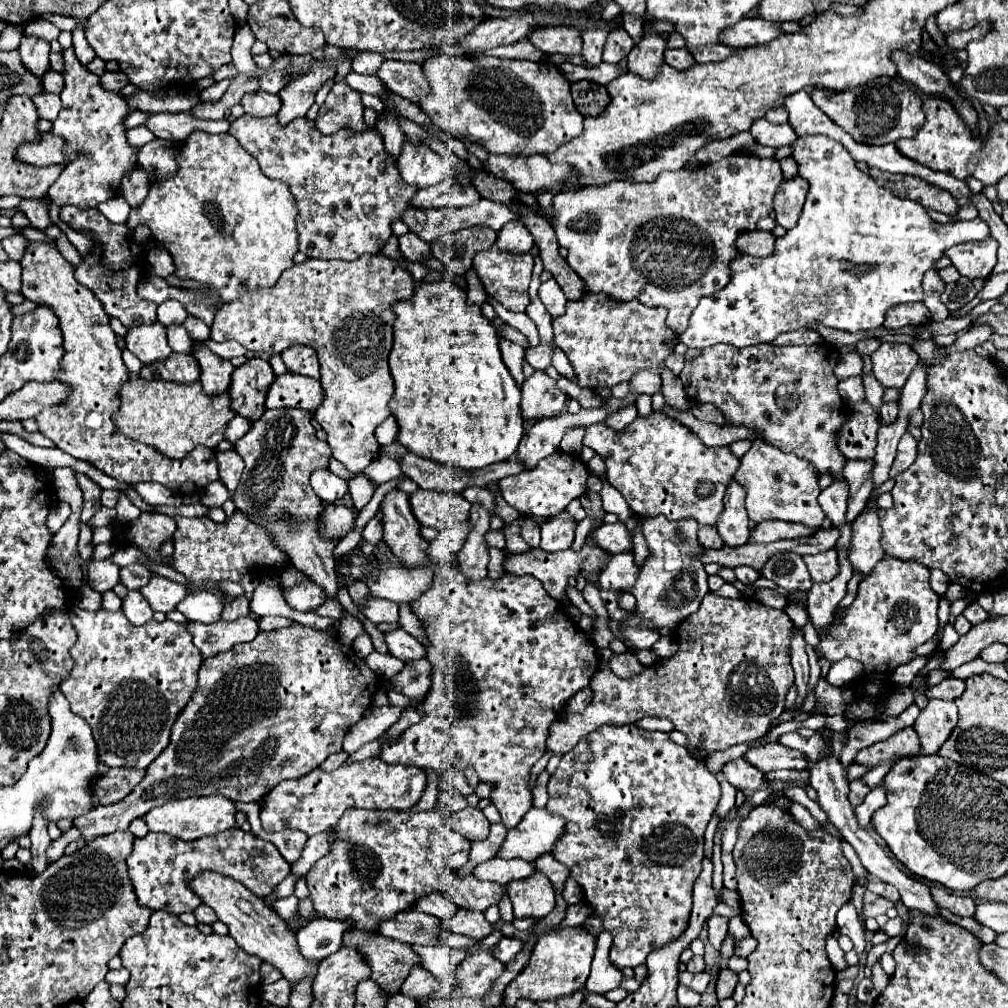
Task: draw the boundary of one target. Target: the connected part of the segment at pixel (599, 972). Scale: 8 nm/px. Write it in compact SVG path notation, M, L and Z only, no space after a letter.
M602 931L596 941L596 955L592 961L592 973L588 977L586 989L590 993L604 995L616 987L622 987L628 993L634 993L640 987L640 983L636 979L624 979L622 971L610 963L610 957L608 957L610 943L612 943L612 935L608 931Z

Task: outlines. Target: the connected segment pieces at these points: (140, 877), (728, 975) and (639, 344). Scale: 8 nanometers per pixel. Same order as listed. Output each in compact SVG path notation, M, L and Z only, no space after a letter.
M242 829L208 835L204 839L196 839L196 843L184 843L164 833L148 833L144 839L136 839L134 851L126 863L140 905L146 905L154 911L162 909L172 915L194 911L200 905L198 895L188 889L188 879L202 869L230 875L258 897L270 895L276 885L290 873L290 865L280 859L276 845L254 837L252 833L244 833Z
M722 969L720 977L718 977L718 983L716 983L716 995L718 995L718 999L732 997L736 985L738 985L738 975L734 971L730 971L730 969Z
M588 295L582 301L568 301L566 313L552 321L554 343L568 355L580 387L596 389L630 381L640 369L662 373L664 359L670 355L664 341L676 337L666 327L666 311L644 307L642 303L616 303L608 295Z

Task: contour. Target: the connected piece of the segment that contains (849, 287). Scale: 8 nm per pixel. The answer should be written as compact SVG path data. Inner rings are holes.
M802 135L792 145L790 157L798 163L798 175L810 183L802 217L798 225L776 239L774 255L756 259L740 255L730 263L732 279L728 287L716 295L700 299L694 309L688 329L680 335L686 347L712 347L716 343L730 343L736 347L748 347L756 343L768 343L780 333L806 327L814 321L842 331L872 331L884 323L884 313L898 303L922 301L922 277L932 269L936 259L956 243L982 241L988 235L988 223L980 217L962 223L938 223L930 219L920 203L900 199L884 187L878 187L872 177L856 167L856 161L848 155L842 143L826 135ZM830 263L828 269L824 265Z

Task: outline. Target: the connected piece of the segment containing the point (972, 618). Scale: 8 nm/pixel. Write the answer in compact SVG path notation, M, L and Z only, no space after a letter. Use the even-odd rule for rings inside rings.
M974 601L974 603L970 603L966 609L964 609L964 613L962 613L972 625L978 625L978 623L982 623L982 621L986 621L986 617L988 617L988 613Z

